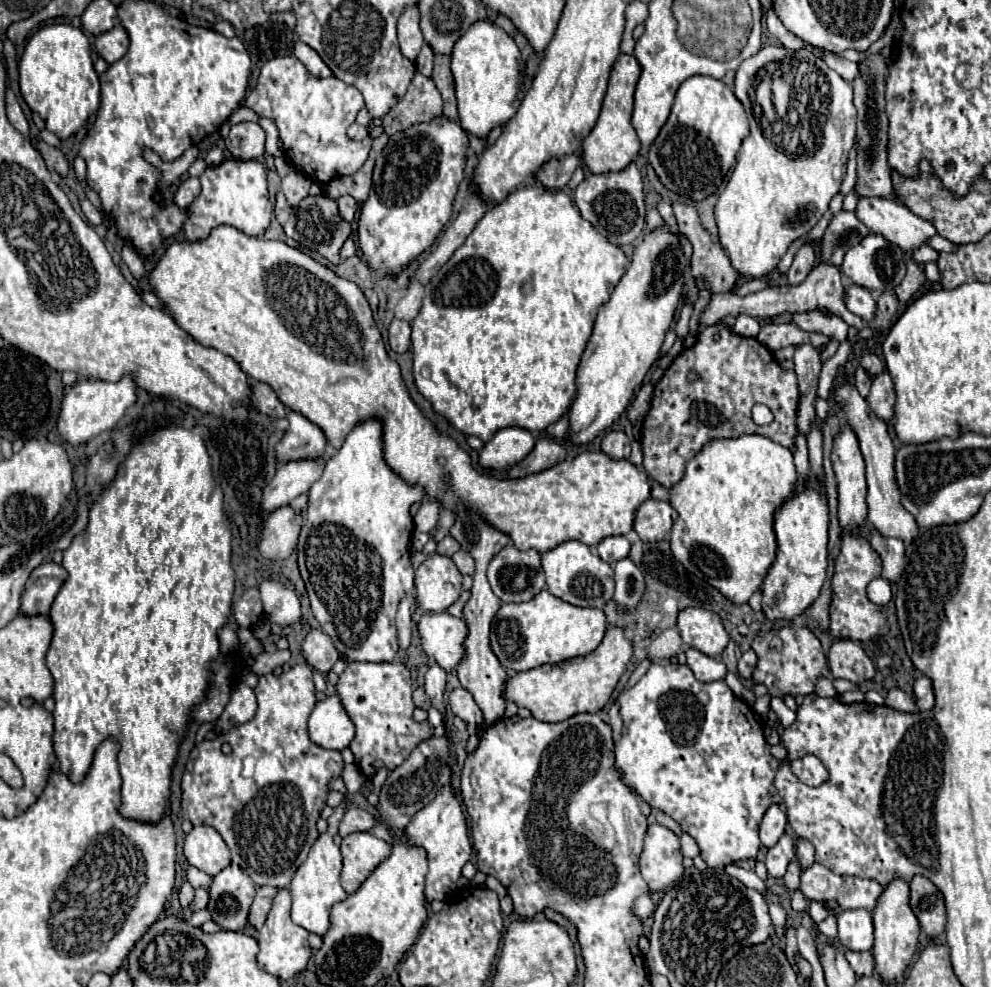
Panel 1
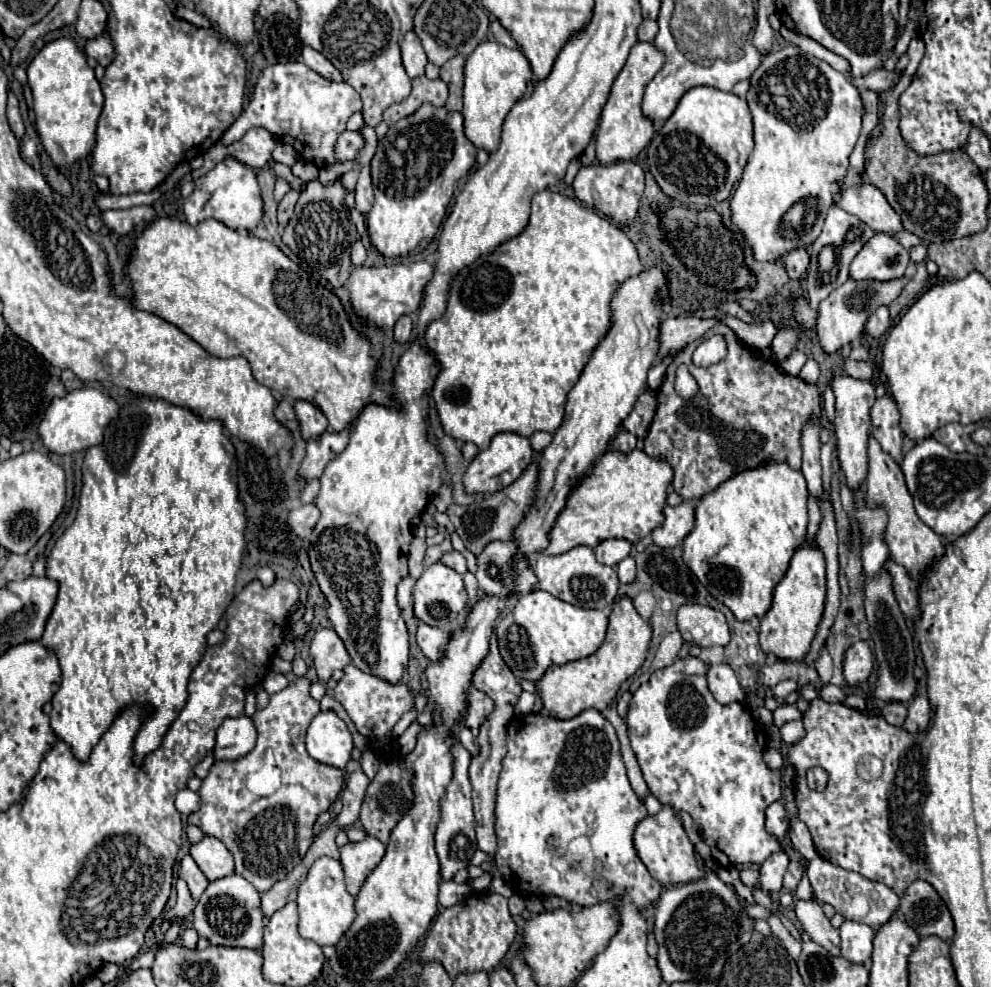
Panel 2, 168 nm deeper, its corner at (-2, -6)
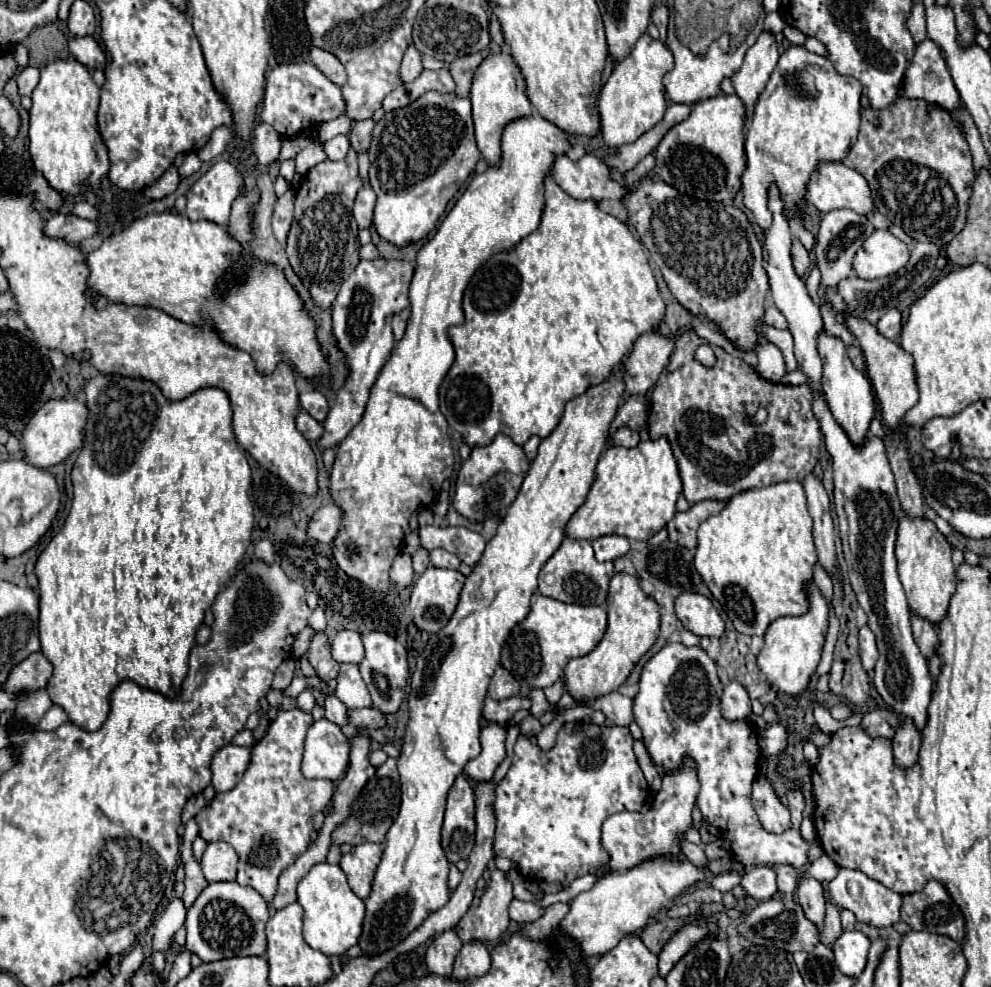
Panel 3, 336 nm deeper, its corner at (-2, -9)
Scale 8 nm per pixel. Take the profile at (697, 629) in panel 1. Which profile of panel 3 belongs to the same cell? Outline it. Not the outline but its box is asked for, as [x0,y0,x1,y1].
[676,593,724,637]

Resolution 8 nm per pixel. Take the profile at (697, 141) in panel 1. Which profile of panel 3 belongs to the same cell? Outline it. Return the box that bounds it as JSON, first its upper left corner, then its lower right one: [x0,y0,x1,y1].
[652,95,746,203]

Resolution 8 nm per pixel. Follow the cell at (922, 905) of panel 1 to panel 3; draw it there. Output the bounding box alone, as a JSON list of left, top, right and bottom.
[902,881,964,943]

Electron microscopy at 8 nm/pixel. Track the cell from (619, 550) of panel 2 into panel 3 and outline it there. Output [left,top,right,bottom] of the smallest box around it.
[592,535,630,563]

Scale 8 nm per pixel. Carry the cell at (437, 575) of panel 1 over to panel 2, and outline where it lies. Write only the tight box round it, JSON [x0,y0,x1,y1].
[412,562,468,628]

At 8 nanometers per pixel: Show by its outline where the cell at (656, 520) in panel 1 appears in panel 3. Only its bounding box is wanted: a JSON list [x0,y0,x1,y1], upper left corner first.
[666,501,722,549]

